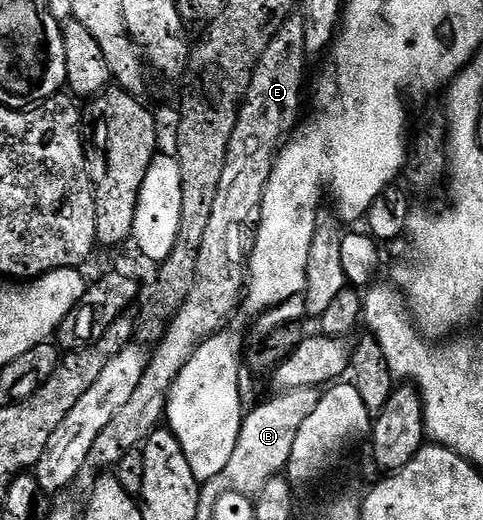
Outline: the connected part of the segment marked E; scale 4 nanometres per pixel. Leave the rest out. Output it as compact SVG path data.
M302 18L286 19L265 49L261 61L255 67L247 97L239 109L237 125L233 129L233 137L229 141L229 153L225 161L225 170L221 173L221 185L217 185L217 198L213 201L213 213L209 216L209 226L205 229L205 238L201 241L201 249L197 253L197 273L193 277L193 289L189 289L189 297L181 305L174 319L167 324L163 338L154 344L150 352L147 368L141 377L141 385L137 385L129 397L129 402L118 411L117 417L97 433L97 441L93 441L93 449L89 449L89 457L75 478L73 491L80 497L86 496L93 489L95 480L100 473L113 469L125 457L125 453L142 448L148 437L160 430L167 414L167 399L171 395L171 387L177 381L181 369L193 357L193 353L209 337L218 335L228 326L227 323L241 307L245 299L245 288L249 274L251 254L255 248L255 238L259 232L261 209L267 182L271 171L275 168L275 159L283 148L285 140L296 130L300 122L299 110L303 107L303 70L307 67L309 52L305 45L305 29Z

